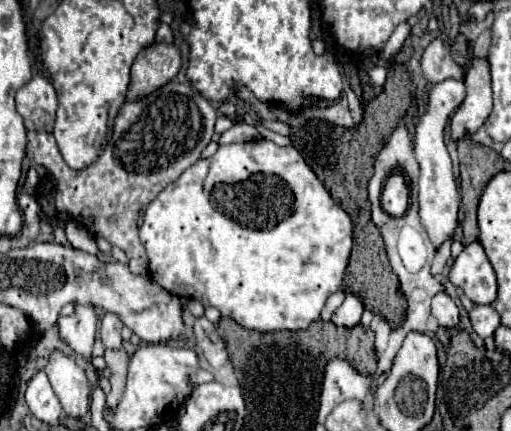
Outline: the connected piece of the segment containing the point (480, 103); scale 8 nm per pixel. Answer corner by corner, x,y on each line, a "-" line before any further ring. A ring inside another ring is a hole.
472,58
464,76
466,98
450,120
452,140
460,140
464,134
474,134
492,110
490,90
490,64
486,58

